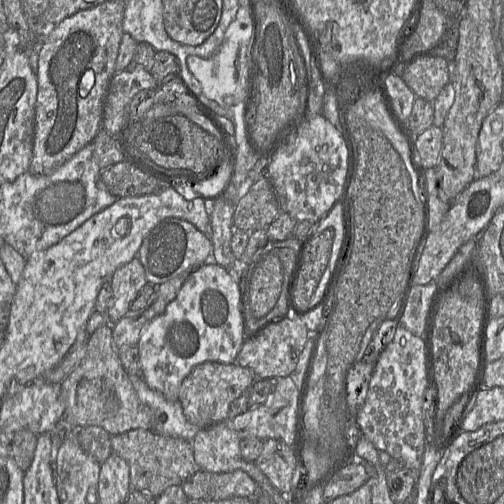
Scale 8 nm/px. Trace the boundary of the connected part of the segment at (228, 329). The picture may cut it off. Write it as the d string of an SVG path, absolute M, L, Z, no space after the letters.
M207 261L189 273L178 295L168 304L165 312L144 326L137 342L140 356L139 373L151 388L162 393L167 399L177 401L183 380L196 365L207 361L235 363L245 340L240 285L224 267L214 261Z

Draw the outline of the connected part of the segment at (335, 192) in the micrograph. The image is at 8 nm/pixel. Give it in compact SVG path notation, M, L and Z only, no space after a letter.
M322 114L308 117L307 122L293 133L287 144L269 160L268 178L275 189L281 211L288 213L296 221L317 224L342 198L349 169L349 146L342 130L338 130Z

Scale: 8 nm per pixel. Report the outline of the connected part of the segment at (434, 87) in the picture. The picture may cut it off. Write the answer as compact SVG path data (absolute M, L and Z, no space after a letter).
M417 56L401 78L417 97L433 101L450 82L450 62L439 56Z

